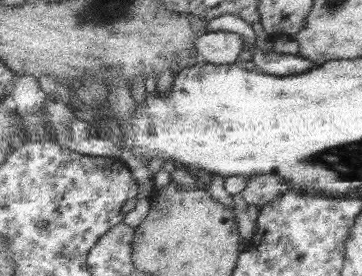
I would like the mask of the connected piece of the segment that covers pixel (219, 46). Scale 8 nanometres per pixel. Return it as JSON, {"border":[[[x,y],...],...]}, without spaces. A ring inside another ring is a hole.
{"border":[[[208,32],[200,37],[197,50],[202,62],[210,64],[234,64],[243,54],[245,38],[234,32]]]}

